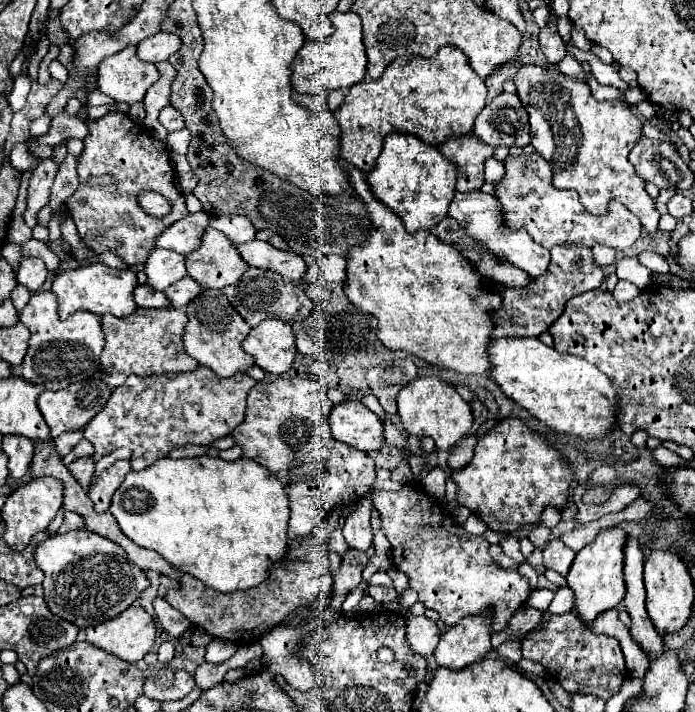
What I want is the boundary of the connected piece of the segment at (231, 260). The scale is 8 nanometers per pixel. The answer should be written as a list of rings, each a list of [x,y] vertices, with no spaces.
[[[210,228],[202,238],[202,246],[186,256],[186,268],[188,276],[194,276],[200,286],[220,290],[234,284],[250,264],[244,262],[226,234]]]

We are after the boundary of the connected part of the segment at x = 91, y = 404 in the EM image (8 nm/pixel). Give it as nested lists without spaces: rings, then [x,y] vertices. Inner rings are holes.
[[[88,380],[88,382],[74,382],[68,388],[62,388],[58,392],[44,390],[38,396],[38,408],[50,426],[50,436],[56,438],[62,432],[74,432],[74,430],[84,430],[84,426],[106,406],[112,390],[102,382],[102,380]]]

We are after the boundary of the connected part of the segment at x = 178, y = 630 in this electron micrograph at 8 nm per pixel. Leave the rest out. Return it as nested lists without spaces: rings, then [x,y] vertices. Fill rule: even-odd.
[[[156,598],[154,600],[154,608],[156,608],[156,616],[160,626],[170,634],[170,636],[182,636],[192,624],[190,620],[186,620],[178,610],[174,610],[166,600]]]

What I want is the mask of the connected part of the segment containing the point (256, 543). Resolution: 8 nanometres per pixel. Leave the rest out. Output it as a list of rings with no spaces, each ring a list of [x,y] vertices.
[[[162,458],[140,472],[128,472],[114,492],[110,512],[122,532],[138,546],[158,552],[172,568],[202,580],[218,592],[236,592],[258,586],[268,578],[270,566],[288,550],[288,494],[284,484],[254,460],[226,462],[222,458]]]

